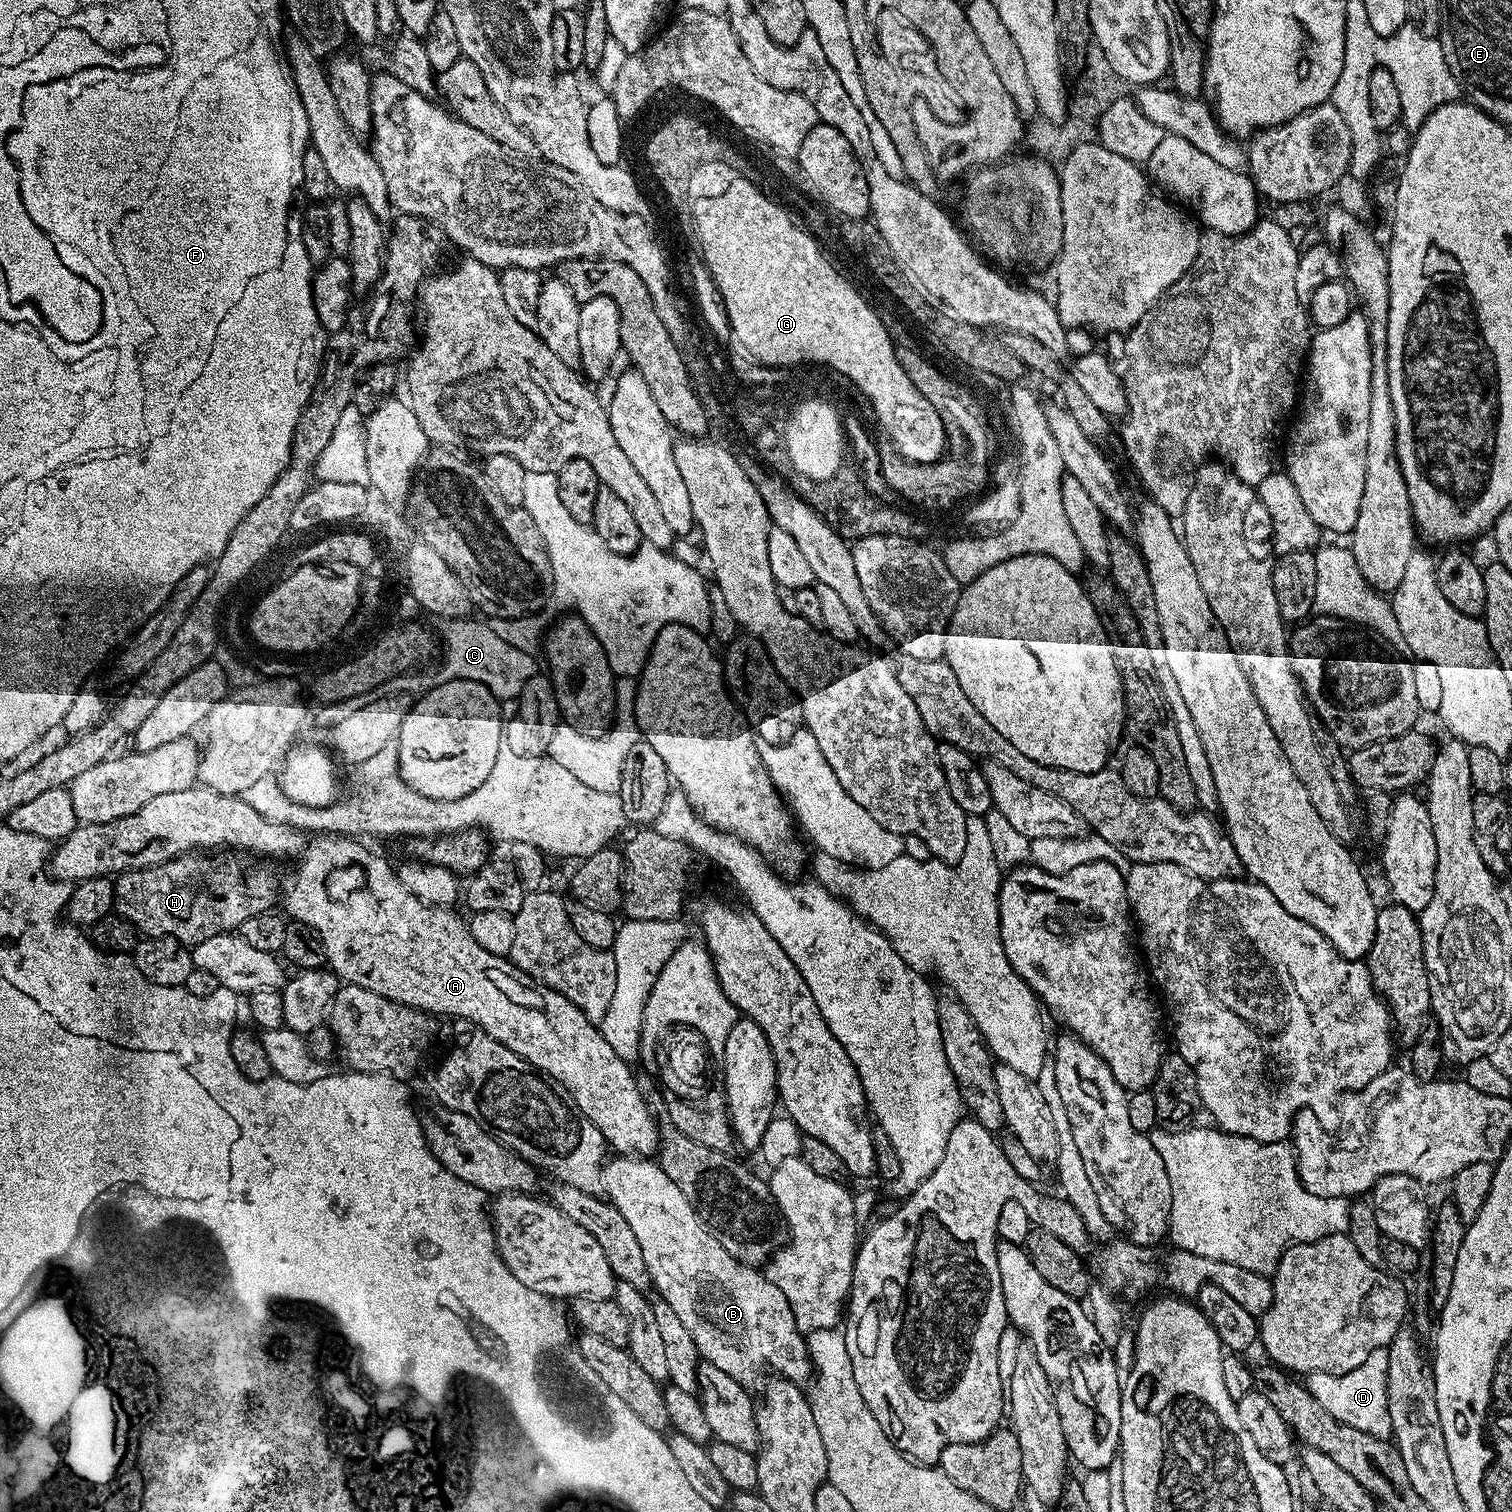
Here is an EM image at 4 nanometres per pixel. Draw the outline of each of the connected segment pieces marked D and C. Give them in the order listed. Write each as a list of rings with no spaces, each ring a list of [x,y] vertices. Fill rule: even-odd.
[[[1379,1348],[1357,1369],[1344,1375],[1314,1371],[1306,1378],[1306,1387],[1316,1401],[1334,1418],[1368,1434],[1385,1438],[1392,1436],[1393,1422],[1389,1412],[1389,1349]]]
[[[450,618],[441,624],[442,632],[448,640],[448,650],[444,664],[426,679],[418,675],[418,672],[404,673],[388,679],[387,682],[379,684],[374,690],[367,691],[366,694],[358,695],[356,698],[344,699],[336,705],[329,705],[319,709],[314,720],[322,720],[322,728],[331,727],[333,723],[342,722],[348,715],[354,714],[357,710],[362,710],[363,706],[368,706],[371,702],[380,701],[384,697],[390,696],[416,696],[419,695],[429,685],[436,685],[450,680],[470,680],[478,681],[486,686],[492,694],[499,700],[512,700],[519,697],[521,690],[532,676],[537,675],[538,668],[534,664],[533,658],[519,645],[506,642],[494,633],[492,626],[485,621],[478,622],[473,618]]]

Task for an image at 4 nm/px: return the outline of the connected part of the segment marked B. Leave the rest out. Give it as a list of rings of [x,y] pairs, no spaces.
[[[617,1155],[604,1166],[604,1192],[607,1199],[630,1222],[630,1230],[642,1246],[642,1258],[646,1258],[646,1270],[653,1289],[657,1288],[659,1299],[665,1300],[678,1314],[682,1326],[690,1330],[699,1359],[726,1370],[730,1378],[749,1382],[763,1368],[773,1368],[777,1377],[804,1382],[813,1375],[812,1358],[808,1355],[805,1333],[796,1326],[796,1319],[786,1302],[786,1294],[768,1280],[759,1267],[738,1262],[728,1253],[726,1246],[708,1229],[703,1218],[686,1202],[686,1194],[666,1178],[659,1163],[652,1158]]]

